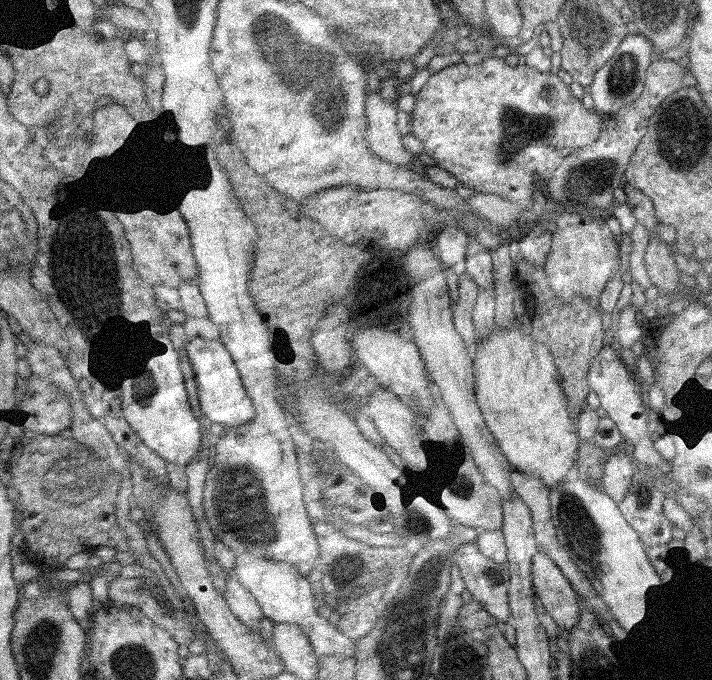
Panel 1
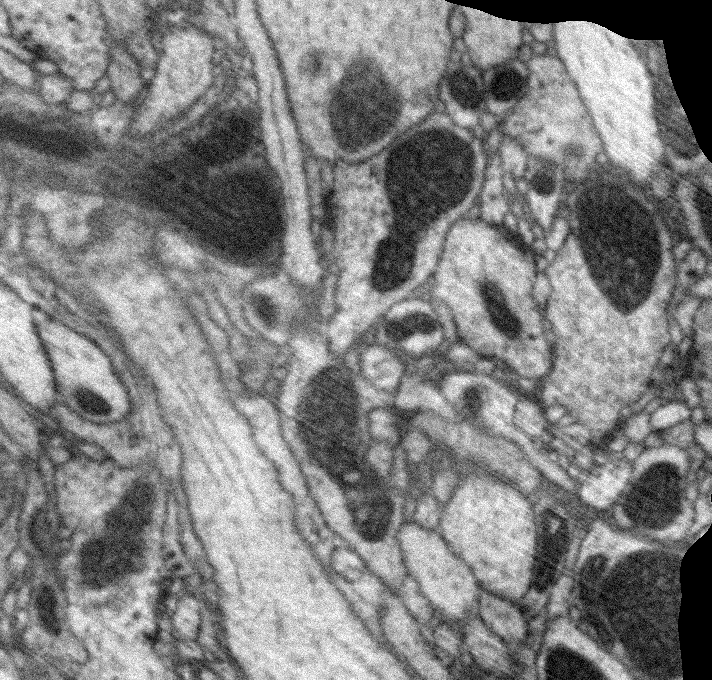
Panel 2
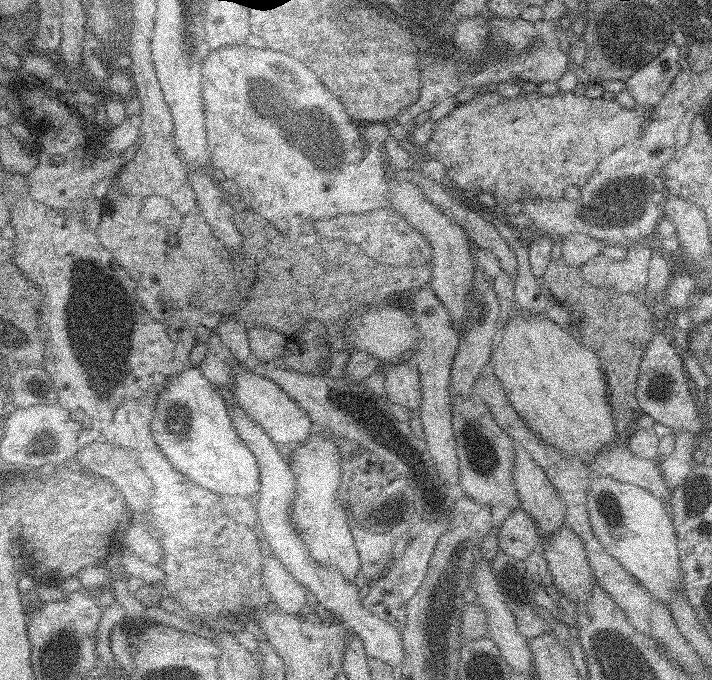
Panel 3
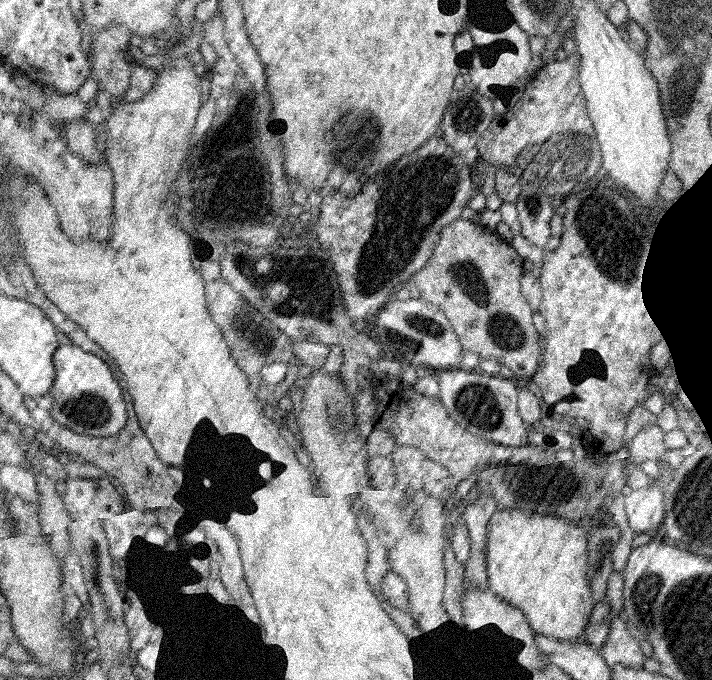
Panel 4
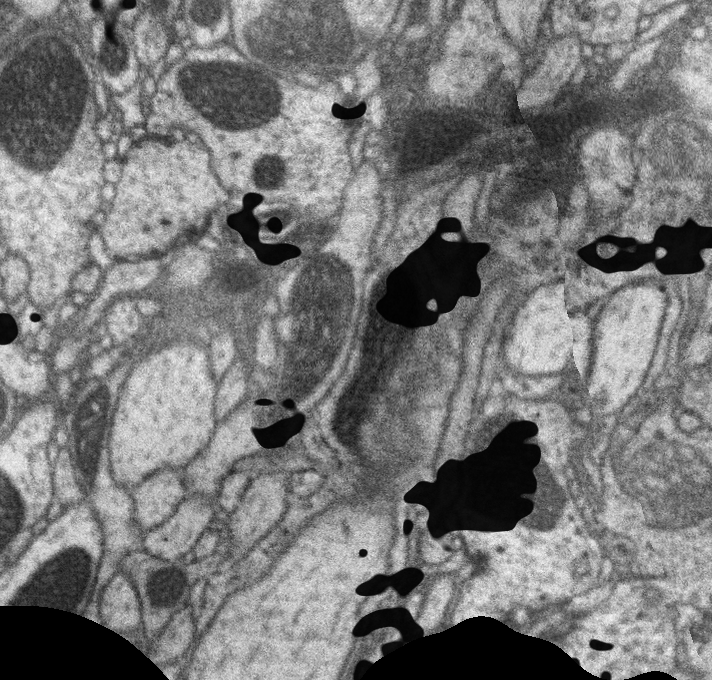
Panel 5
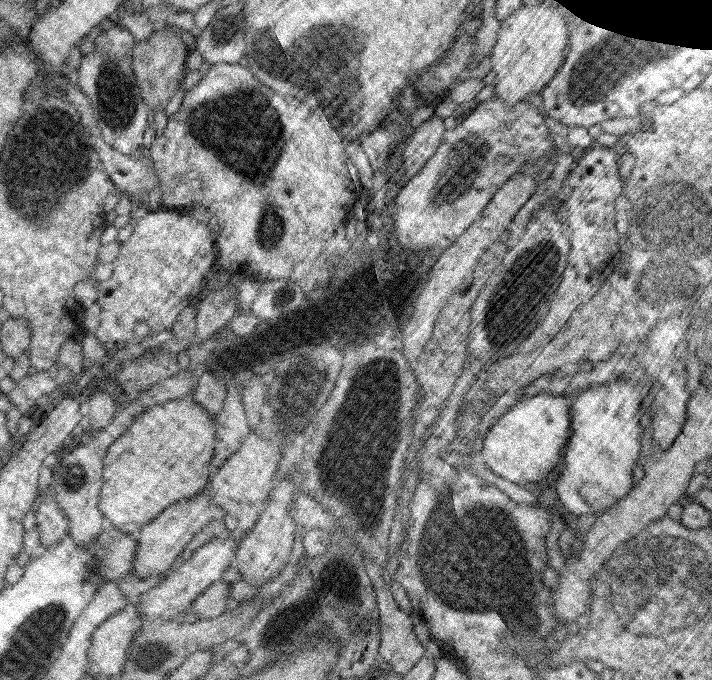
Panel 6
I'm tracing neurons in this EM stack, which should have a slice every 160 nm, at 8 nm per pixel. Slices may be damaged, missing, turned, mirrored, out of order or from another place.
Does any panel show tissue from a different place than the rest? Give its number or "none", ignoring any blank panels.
none

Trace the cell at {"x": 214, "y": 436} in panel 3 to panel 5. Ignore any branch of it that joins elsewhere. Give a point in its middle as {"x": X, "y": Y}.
{"x": 625, "y": 334}

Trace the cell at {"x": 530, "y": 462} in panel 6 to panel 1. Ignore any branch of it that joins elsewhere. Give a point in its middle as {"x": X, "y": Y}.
{"x": 222, "y": 396}

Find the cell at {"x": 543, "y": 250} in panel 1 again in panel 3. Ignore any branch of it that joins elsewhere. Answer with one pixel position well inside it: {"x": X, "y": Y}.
{"x": 577, "y": 249}

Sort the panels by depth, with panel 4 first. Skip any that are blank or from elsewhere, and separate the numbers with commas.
4, 2, 5, 6, 1, 3

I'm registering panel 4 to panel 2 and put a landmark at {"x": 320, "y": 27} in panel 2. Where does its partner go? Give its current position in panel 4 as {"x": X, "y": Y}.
{"x": 317, "y": 47}

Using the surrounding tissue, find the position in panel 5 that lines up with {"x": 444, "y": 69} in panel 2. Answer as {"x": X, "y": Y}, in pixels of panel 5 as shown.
{"x": 220, "y": 5}

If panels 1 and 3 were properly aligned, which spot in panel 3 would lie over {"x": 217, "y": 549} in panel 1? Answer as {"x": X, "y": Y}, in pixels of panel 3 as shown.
{"x": 266, "y": 557}

